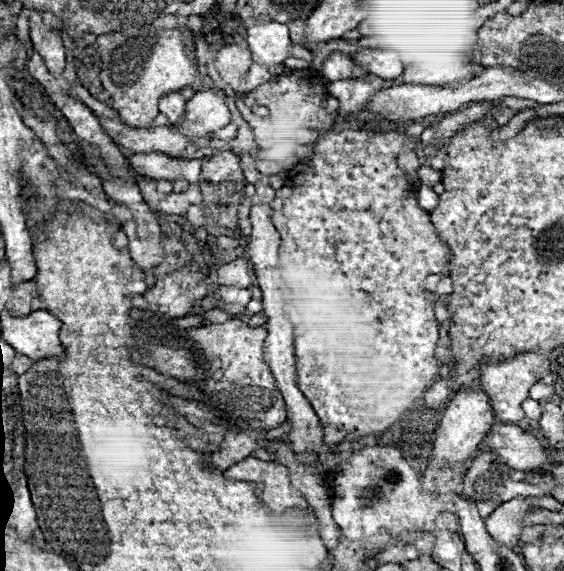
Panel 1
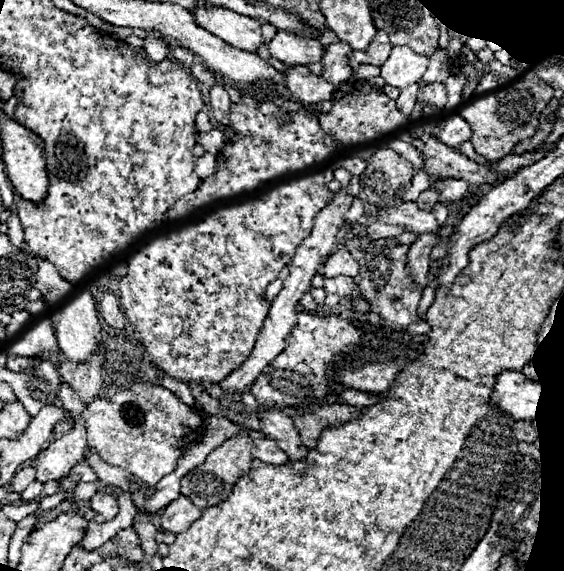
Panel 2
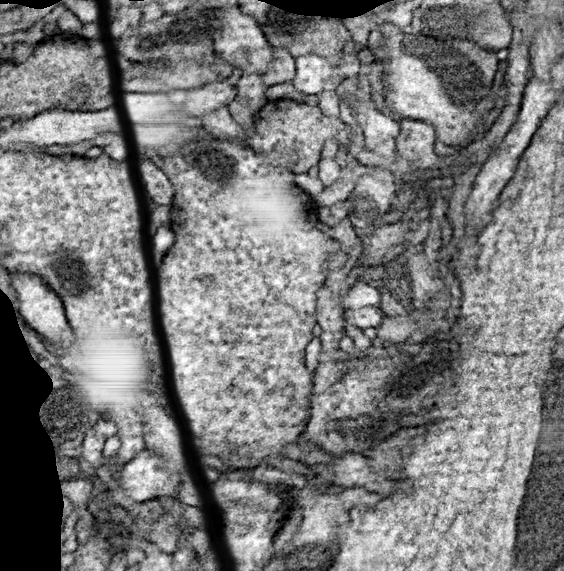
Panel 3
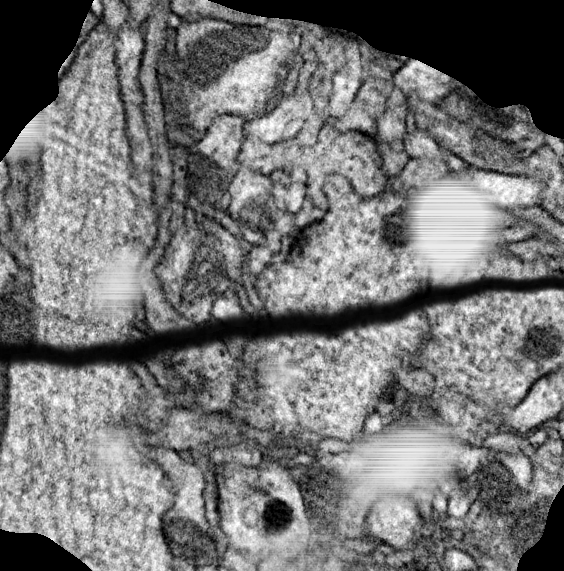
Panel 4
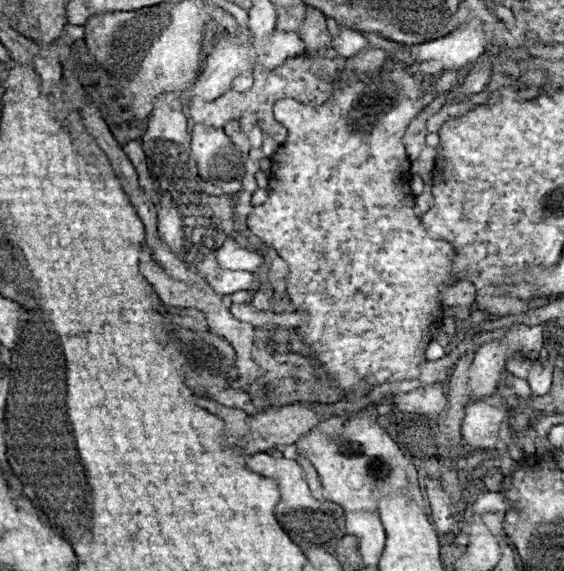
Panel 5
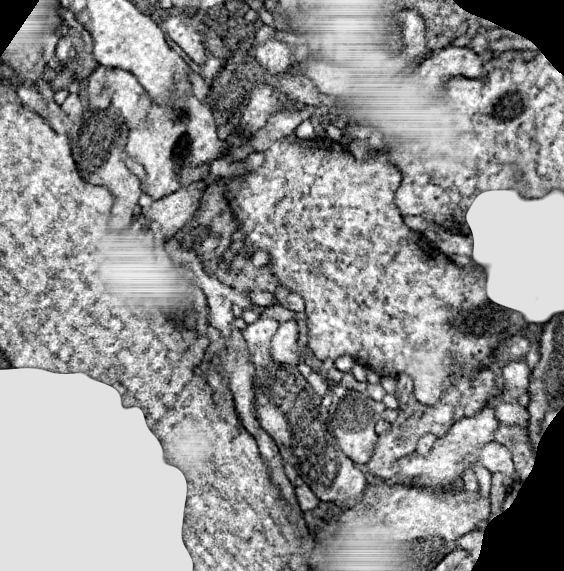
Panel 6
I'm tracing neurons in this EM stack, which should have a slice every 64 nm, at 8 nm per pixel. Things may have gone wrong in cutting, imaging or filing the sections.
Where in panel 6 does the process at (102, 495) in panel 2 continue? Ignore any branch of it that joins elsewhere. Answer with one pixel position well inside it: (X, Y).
(129, 96)

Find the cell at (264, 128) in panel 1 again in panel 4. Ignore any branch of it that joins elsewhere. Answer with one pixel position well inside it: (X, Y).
(294, 197)

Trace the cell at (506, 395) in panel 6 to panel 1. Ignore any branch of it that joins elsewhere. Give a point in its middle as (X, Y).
(384, 64)

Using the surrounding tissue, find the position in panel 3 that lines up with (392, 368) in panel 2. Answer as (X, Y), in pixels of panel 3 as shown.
(451, 374)

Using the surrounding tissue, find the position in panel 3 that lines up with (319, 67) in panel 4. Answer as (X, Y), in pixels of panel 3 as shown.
(340, 55)

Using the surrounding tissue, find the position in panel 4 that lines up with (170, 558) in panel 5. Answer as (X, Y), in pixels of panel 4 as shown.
(50, 524)

